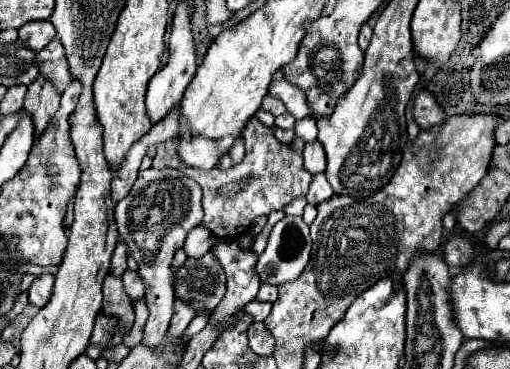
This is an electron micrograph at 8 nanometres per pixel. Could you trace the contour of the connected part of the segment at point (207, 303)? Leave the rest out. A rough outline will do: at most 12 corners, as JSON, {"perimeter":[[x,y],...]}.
{"perimeter":[[213,252],[175,270],[175,298],[213,314],[227,290]]}

